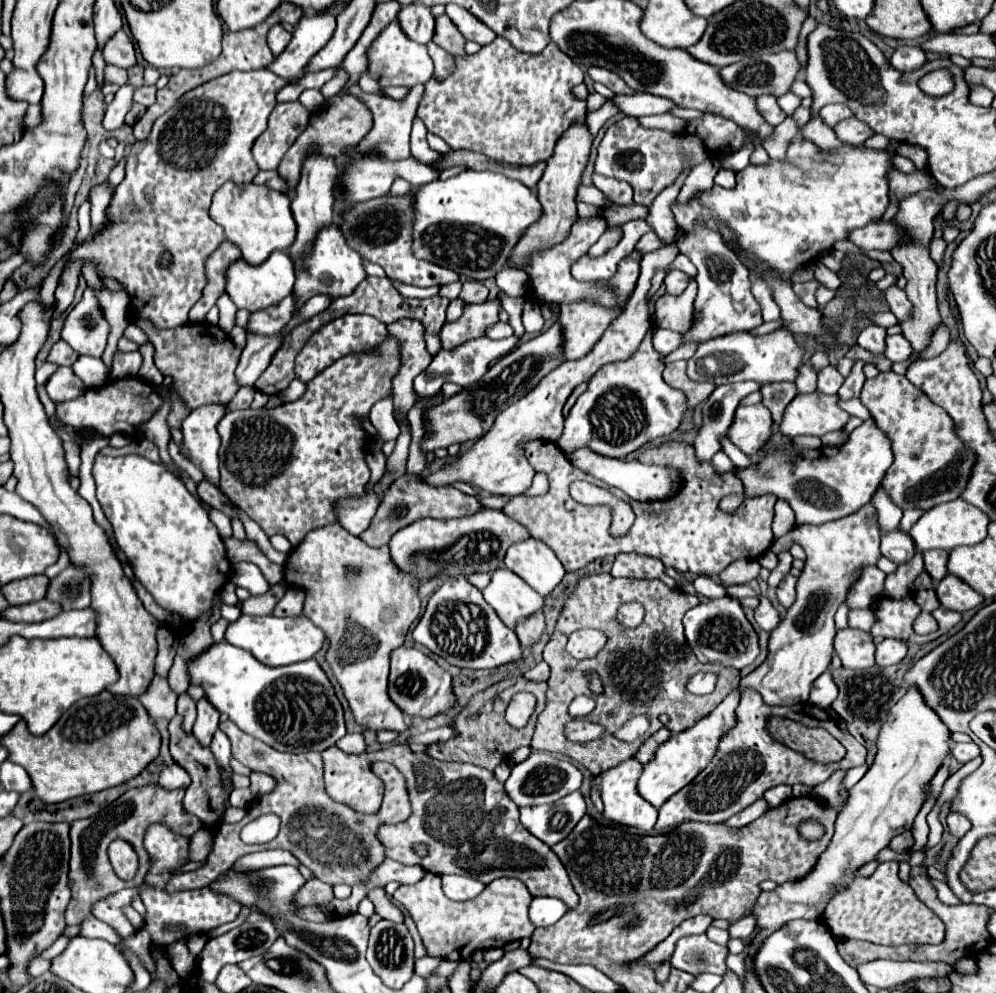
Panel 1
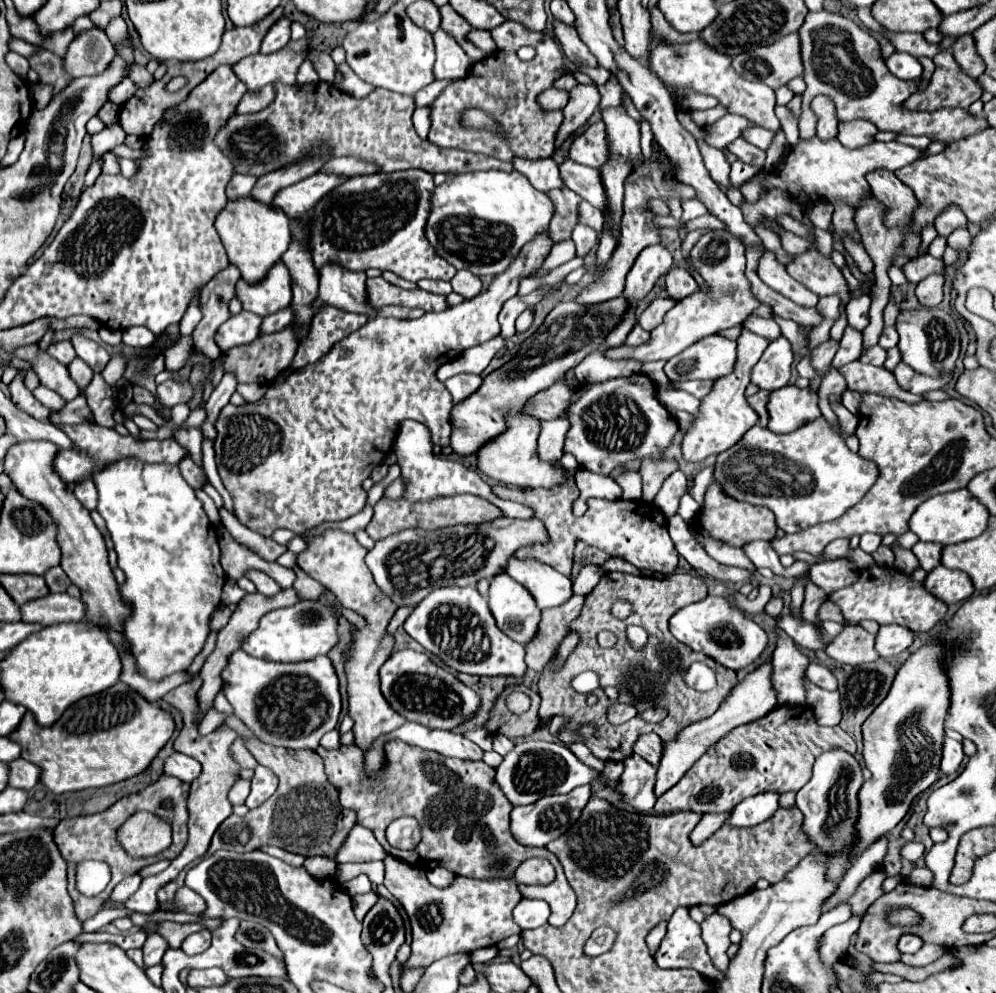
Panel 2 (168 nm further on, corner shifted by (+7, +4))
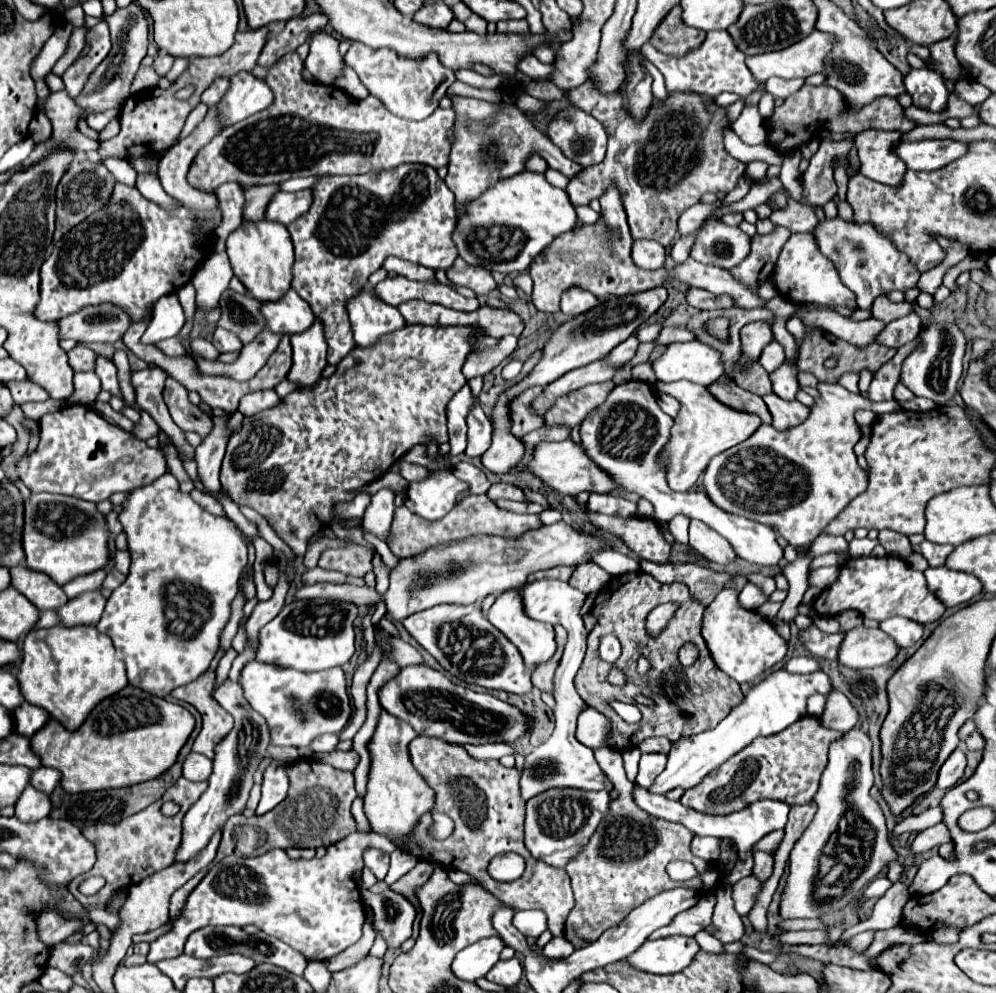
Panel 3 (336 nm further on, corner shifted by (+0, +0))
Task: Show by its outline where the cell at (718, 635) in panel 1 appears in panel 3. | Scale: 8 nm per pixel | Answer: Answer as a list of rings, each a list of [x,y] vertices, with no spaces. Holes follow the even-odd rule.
[[[727,587],[705,609],[703,639],[707,641],[715,665],[737,683],[753,681],[787,655],[787,643],[779,637],[775,625],[757,611],[743,609],[737,601],[737,591]]]

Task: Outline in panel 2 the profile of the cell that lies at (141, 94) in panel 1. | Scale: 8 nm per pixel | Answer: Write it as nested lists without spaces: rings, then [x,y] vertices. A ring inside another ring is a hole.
[[[134,65],[132,73],[130,73],[130,79],[134,81],[134,85],[136,85],[138,89],[144,89],[144,87],[148,87],[148,85],[154,81],[152,75],[150,75],[144,67],[138,67],[138,65]]]

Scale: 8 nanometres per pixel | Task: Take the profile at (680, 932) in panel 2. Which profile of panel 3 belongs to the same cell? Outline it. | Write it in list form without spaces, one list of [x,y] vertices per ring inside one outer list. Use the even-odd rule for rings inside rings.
[[[671,935],[657,941],[645,941],[635,953],[625,957],[623,961],[637,971],[677,973],[693,961],[697,951],[699,945],[693,937]]]

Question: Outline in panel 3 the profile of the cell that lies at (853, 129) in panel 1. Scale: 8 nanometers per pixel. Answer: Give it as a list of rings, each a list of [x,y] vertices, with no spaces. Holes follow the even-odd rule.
[[[883,129],[861,131],[855,137],[861,161],[859,171],[873,181],[893,187],[901,185],[907,167],[895,153],[899,143],[901,143],[901,131],[883,131]]]

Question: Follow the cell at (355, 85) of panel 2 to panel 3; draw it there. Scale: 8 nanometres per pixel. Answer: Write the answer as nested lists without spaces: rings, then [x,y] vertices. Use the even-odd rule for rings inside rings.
[[[315,33],[311,37],[311,51],[305,59],[305,67],[321,81],[333,83],[333,79],[343,69],[343,59],[339,53],[339,41],[329,33]]]

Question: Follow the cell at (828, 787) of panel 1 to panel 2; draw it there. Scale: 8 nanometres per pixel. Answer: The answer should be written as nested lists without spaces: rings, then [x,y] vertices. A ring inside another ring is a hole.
[[[840,749],[822,753],[812,769],[810,781],[796,793],[796,805],[804,813],[804,831],[818,845],[816,849],[832,853],[834,861],[830,865],[830,879],[840,879],[844,875],[846,861],[842,853],[854,843],[854,823],[856,823],[856,797],[862,785],[862,771],[850,753]]]

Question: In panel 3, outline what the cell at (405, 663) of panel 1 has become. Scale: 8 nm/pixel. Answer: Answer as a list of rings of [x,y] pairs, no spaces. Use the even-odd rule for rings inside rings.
[[[409,665],[403,667],[399,677],[393,677],[381,691],[379,691],[381,705],[387,713],[393,717],[407,721],[419,735],[425,737],[437,737],[447,743],[459,743],[459,745],[483,745],[483,743],[515,743],[523,735],[527,735],[531,719],[517,707],[499,701],[497,697],[489,693],[477,693],[471,689],[465,689],[461,685],[451,683],[443,673],[437,669],[431,669],[427,665]]]

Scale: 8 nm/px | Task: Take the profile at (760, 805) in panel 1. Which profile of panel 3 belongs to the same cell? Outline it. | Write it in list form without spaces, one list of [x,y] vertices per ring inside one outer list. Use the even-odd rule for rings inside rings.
[[[695,837],[691,843],[691,853],[705,861],[715,861],[719,857],[719,841],[715,837]]]

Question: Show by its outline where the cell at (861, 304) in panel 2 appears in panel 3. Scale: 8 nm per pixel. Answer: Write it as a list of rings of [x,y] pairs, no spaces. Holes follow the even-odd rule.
[[[839,215],[833,219],[825,217],[813,229],[813,237],[819,251],[835,265],[843,285],[855,293],[859,309],[871,309],[879,295],[885,295],[897,287],[903,291],[911,289],[919,281],[921,273],[915,269],[909,257],[901,253],[897,245],[873,223],[857,223],[853,219],[845,221]]]

